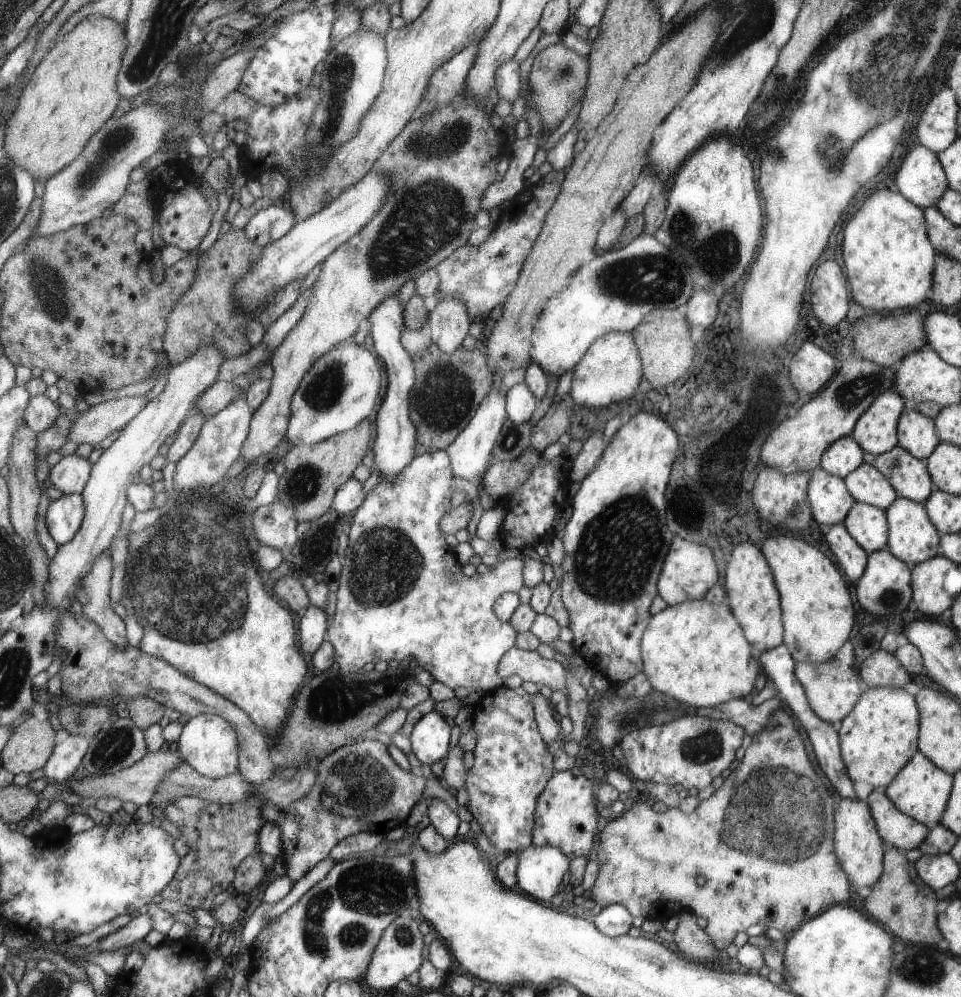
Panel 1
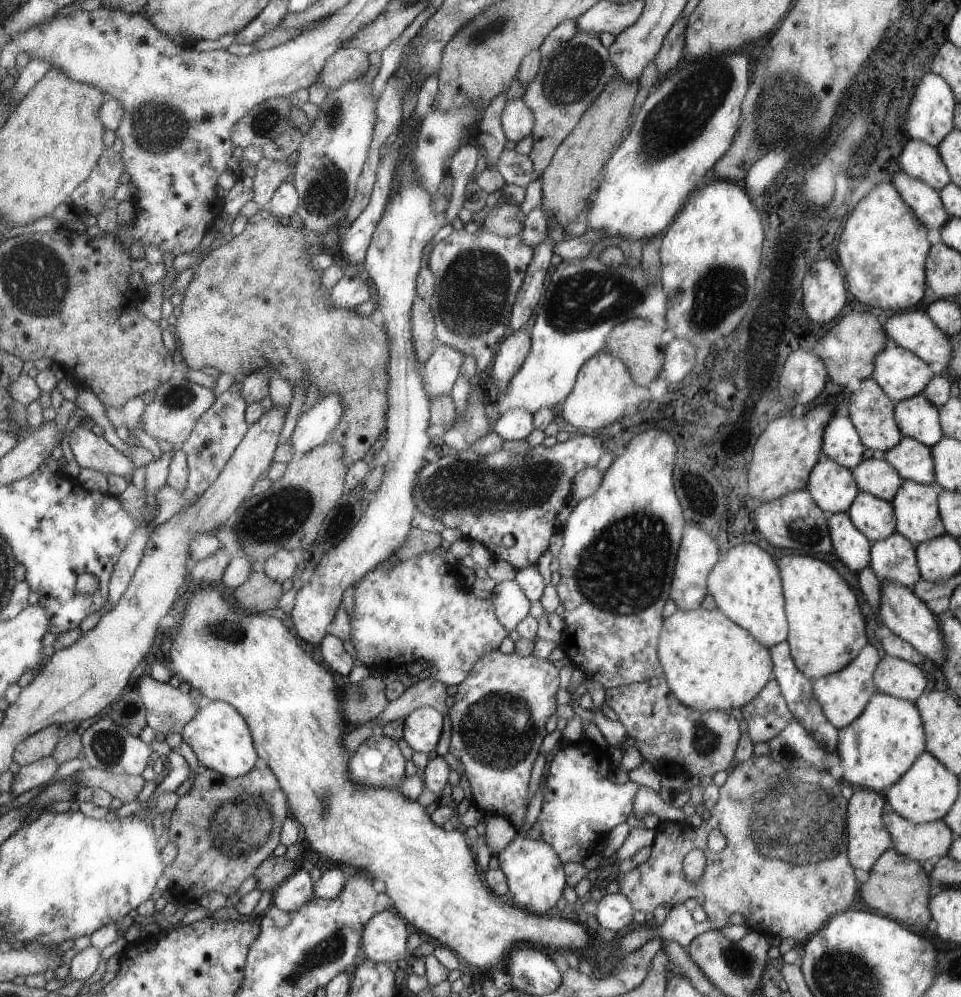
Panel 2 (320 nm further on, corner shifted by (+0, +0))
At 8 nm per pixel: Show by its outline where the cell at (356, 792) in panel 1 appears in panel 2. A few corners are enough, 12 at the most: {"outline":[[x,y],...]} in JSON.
{"outline":[[368,736],[348,758],[350,781],[397,788],[396,740]]}

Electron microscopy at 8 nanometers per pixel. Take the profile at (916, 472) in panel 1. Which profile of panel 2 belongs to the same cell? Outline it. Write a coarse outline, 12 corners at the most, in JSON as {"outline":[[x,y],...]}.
{"outline":[[901,437],[883,458],[904,480],[935,483],[928,446]]}

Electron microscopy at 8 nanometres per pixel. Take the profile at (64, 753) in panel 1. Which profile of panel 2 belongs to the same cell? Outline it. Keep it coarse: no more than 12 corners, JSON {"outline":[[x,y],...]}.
{"outline":[[53,755],[20,767],[11,792],[37,788],[53,778],[59,763]]}

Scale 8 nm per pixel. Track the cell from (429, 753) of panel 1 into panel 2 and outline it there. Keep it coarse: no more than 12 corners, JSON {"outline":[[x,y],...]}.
{"outline":[[433,707],[412,710],[402,738],[414,752],[431,752],[441,734]]}

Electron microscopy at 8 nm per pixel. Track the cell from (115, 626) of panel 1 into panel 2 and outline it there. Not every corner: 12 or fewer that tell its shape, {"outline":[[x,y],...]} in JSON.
{"outline":[[141,676],[137,688],[148,725],[173,734],[202,703],[189,693]]}

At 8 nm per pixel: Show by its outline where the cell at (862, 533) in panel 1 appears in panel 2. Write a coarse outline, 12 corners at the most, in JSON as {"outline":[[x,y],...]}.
{"outline":[[863,491],[846,513],[873,542],[896,529],[891,504]]}

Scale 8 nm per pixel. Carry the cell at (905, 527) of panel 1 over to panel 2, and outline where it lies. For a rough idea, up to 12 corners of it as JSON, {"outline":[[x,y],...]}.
{"outline":[[903,480],[897,533],[918,545],[944,533],[935,483]]}

